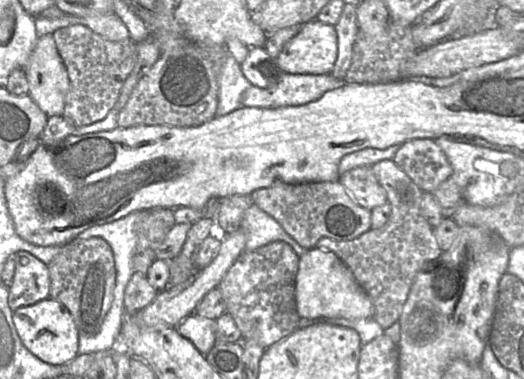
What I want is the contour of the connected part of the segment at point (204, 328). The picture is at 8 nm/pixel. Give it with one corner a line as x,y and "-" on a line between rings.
193,313
177,326
177,330
181,336
189,340
204,356
215,345
216,320

